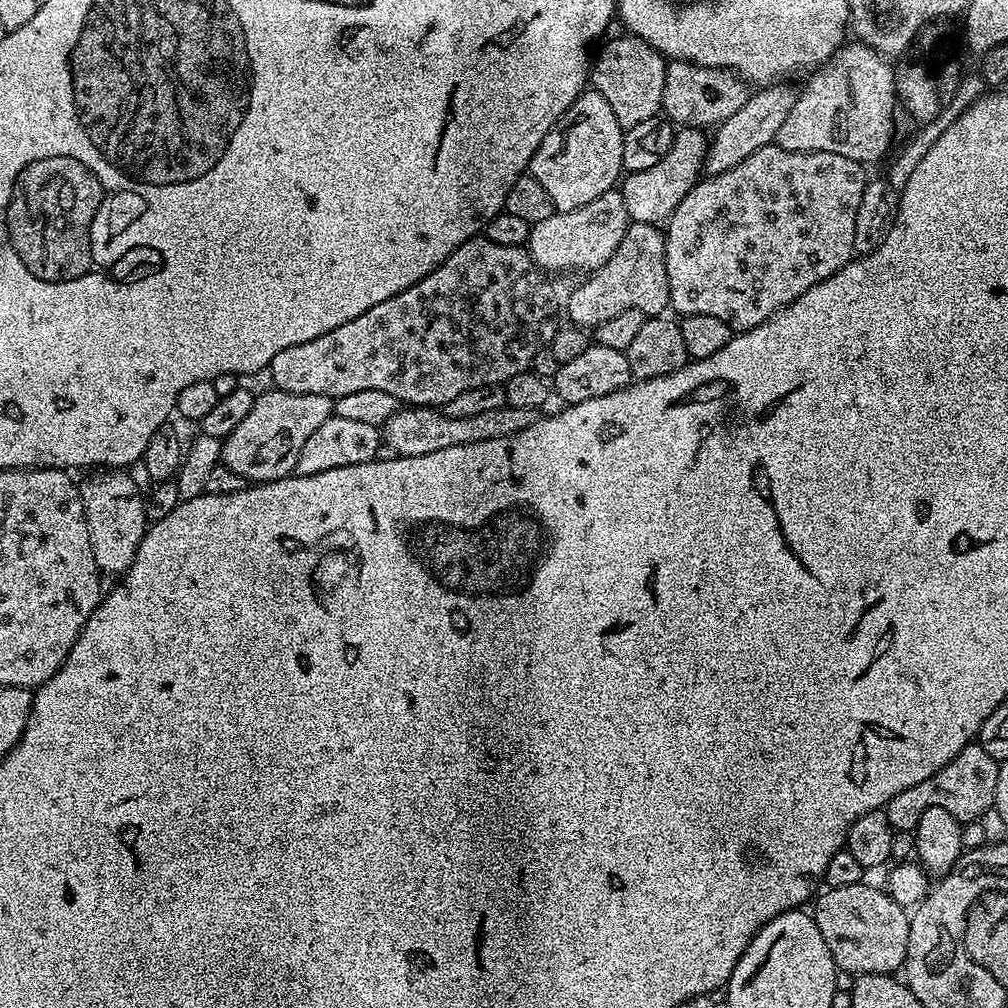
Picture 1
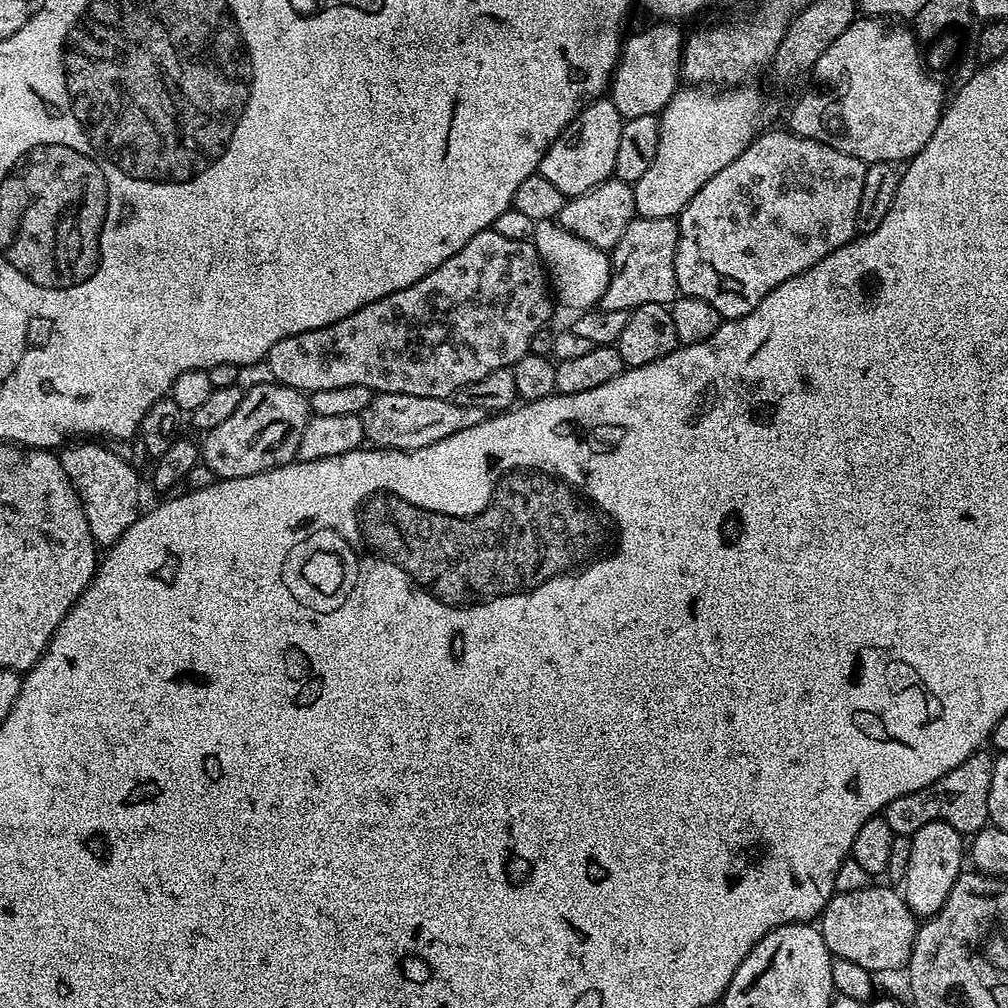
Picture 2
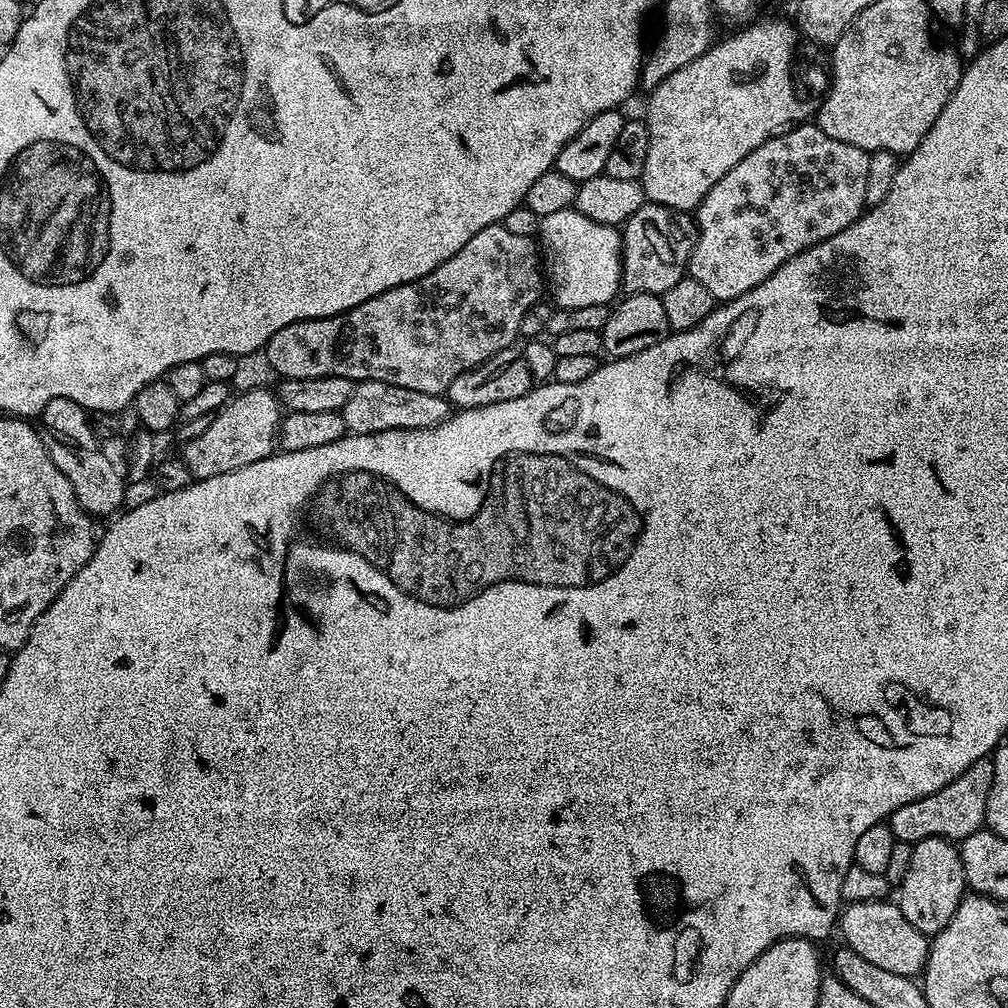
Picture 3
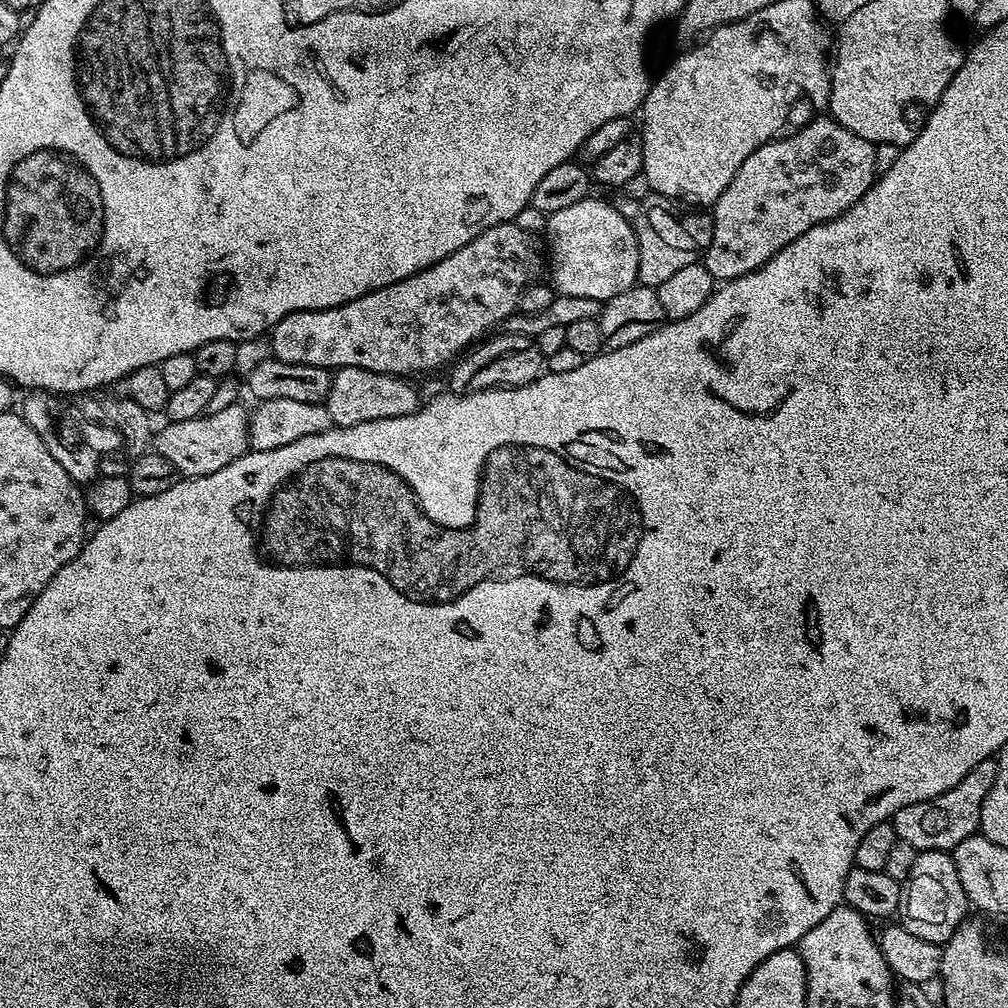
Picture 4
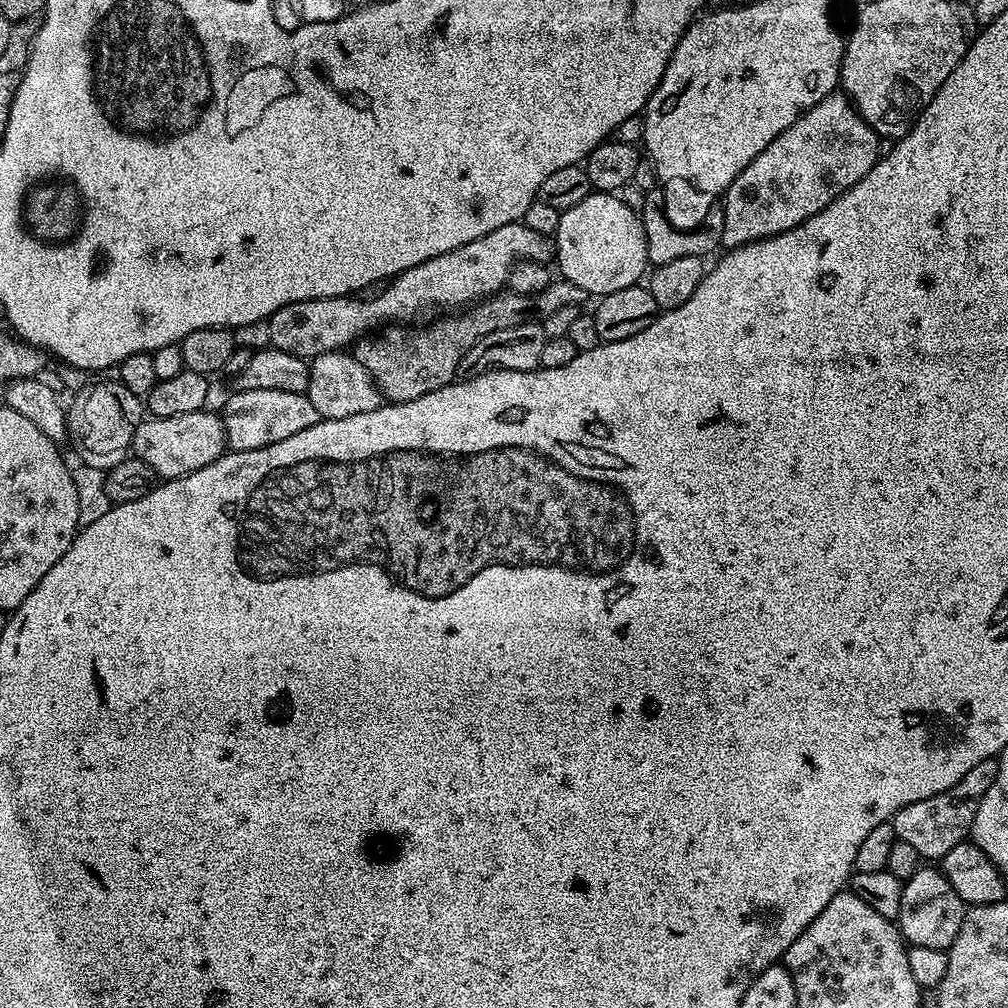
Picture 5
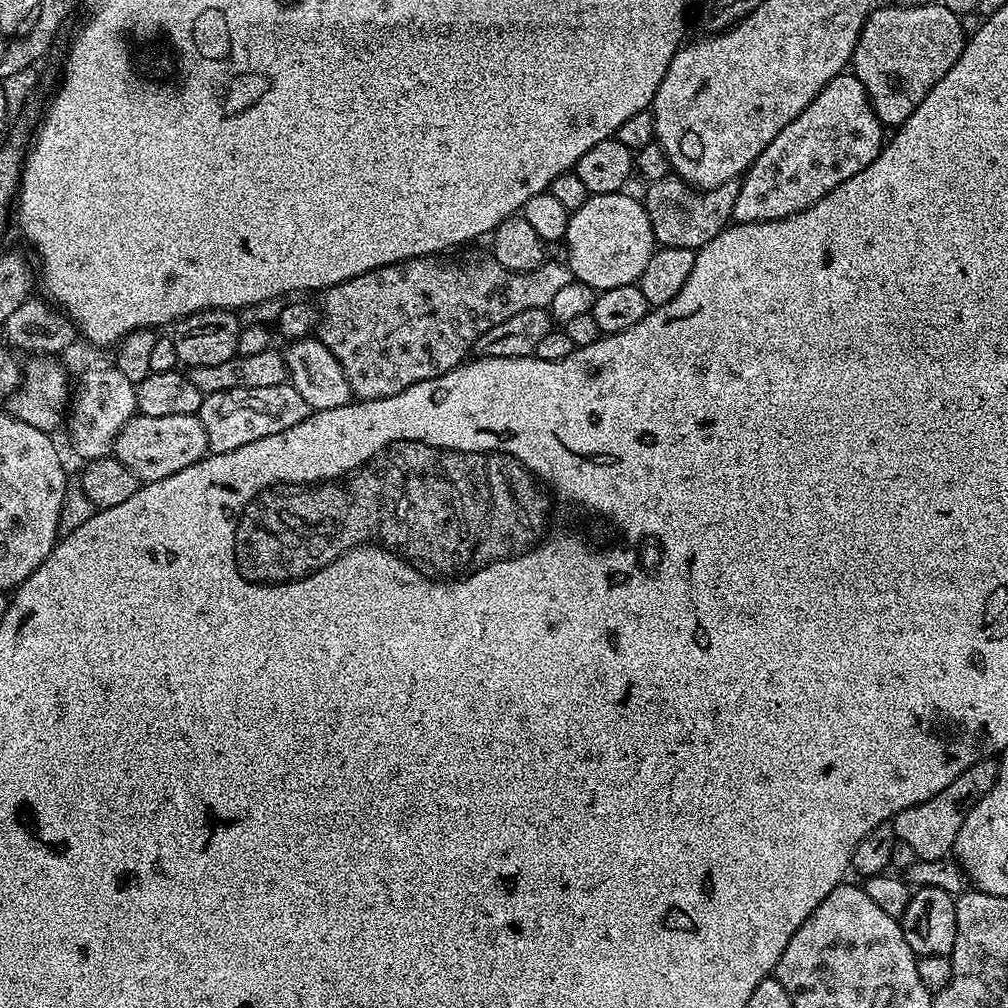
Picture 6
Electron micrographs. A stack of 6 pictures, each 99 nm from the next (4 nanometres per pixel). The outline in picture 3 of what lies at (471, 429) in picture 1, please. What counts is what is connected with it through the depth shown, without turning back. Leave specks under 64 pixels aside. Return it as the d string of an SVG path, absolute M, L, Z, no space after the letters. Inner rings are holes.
M362 380L356 384L350 402L342 409L344 426L352 434L378 434L382 430L418 430L433 428L450 415L450 405L443 395L422 394L422 390L406 390L390 386L390 382Z

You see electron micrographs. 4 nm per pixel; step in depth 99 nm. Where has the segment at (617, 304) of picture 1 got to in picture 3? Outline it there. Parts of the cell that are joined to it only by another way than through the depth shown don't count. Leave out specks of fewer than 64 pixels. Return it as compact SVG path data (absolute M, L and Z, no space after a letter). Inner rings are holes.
M645 203L622 225L624 241L624 274L622 288L625 293L663 296L674 282L685 279L688 259L696 245L696 221L689 213L676 212L661 204Z

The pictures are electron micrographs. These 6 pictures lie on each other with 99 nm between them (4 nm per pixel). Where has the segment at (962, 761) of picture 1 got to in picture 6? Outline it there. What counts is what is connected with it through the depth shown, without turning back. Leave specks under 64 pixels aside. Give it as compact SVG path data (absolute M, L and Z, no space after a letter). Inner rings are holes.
M996 758L980 760L970 766L942 794L934 794L934 798L926 798L926 802L918 802L918 806L910 806L893 816L890 823L896 832L896 839L906 842L914 850L917 861L942 860L955 849L958 830L962 830L962 822L974 810L974 806L994 786L1000 773L1000 761Z

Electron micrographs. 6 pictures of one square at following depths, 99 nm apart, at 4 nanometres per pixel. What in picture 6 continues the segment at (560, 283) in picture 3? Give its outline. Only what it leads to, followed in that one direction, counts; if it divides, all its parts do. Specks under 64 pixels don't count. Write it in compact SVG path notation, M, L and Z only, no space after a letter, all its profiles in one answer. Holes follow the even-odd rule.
M627 191L611 192L601 196L589 195L576 212L568 218L568 229L563 238L563 243L568 244L568 257L566 263L573 277L577 281L585 283L595 290L613 288L614 286L626 286L639 281L642 270L646 270L646 262L650 262L652 253L658 245L654 238L654 230L650 226L650 218L646 214L643 203L632 196L627 196Z

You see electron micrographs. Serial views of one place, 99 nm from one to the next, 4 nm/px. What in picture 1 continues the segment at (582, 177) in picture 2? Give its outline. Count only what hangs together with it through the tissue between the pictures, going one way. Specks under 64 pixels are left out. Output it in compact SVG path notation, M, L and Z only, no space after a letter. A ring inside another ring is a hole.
M591 90L581 92L572 105L554 122L552 129L542 138L542 146L534 150L528 172L550 194L557 212L578 210L586 202L594 202L601 194L613 191L621 183L624 163L622 142L625 129L621 128L614 110L606 98Z

